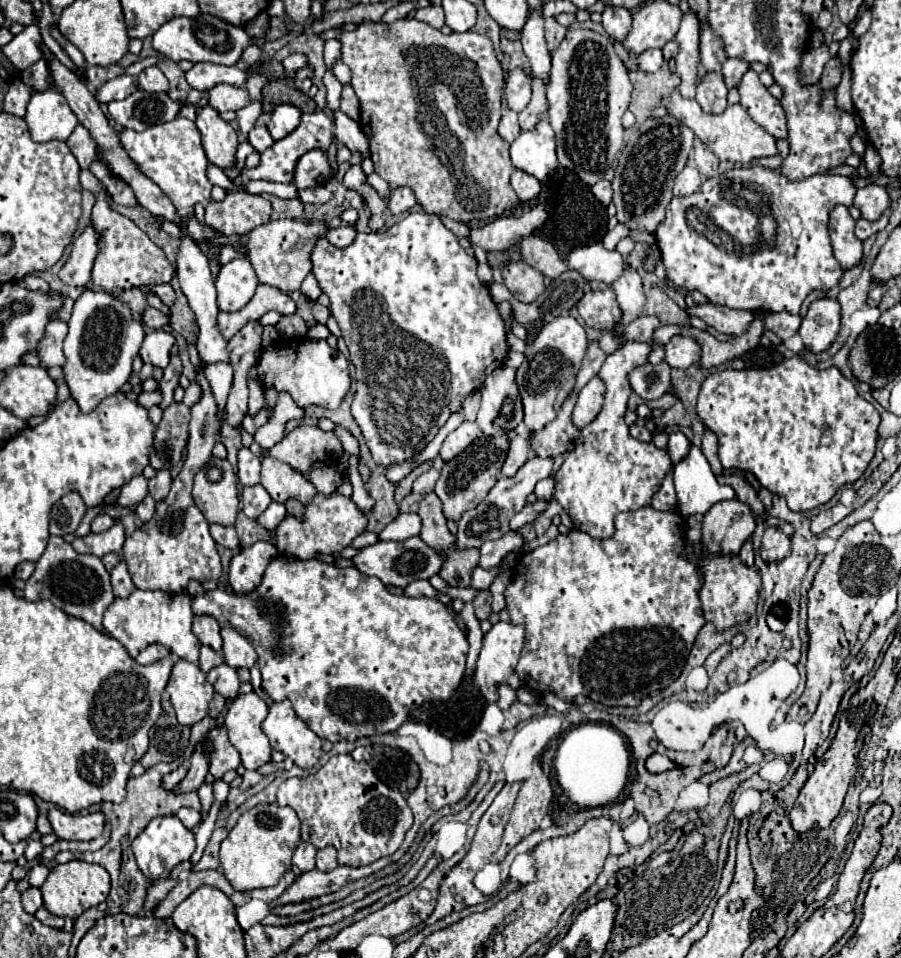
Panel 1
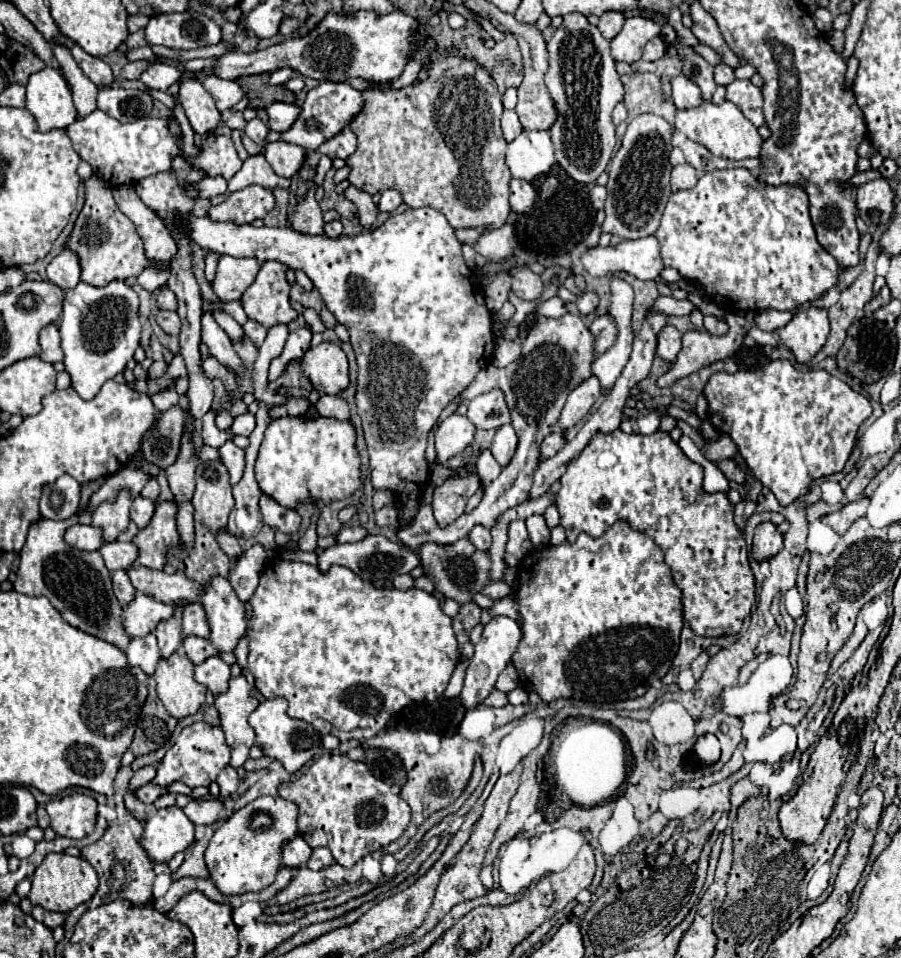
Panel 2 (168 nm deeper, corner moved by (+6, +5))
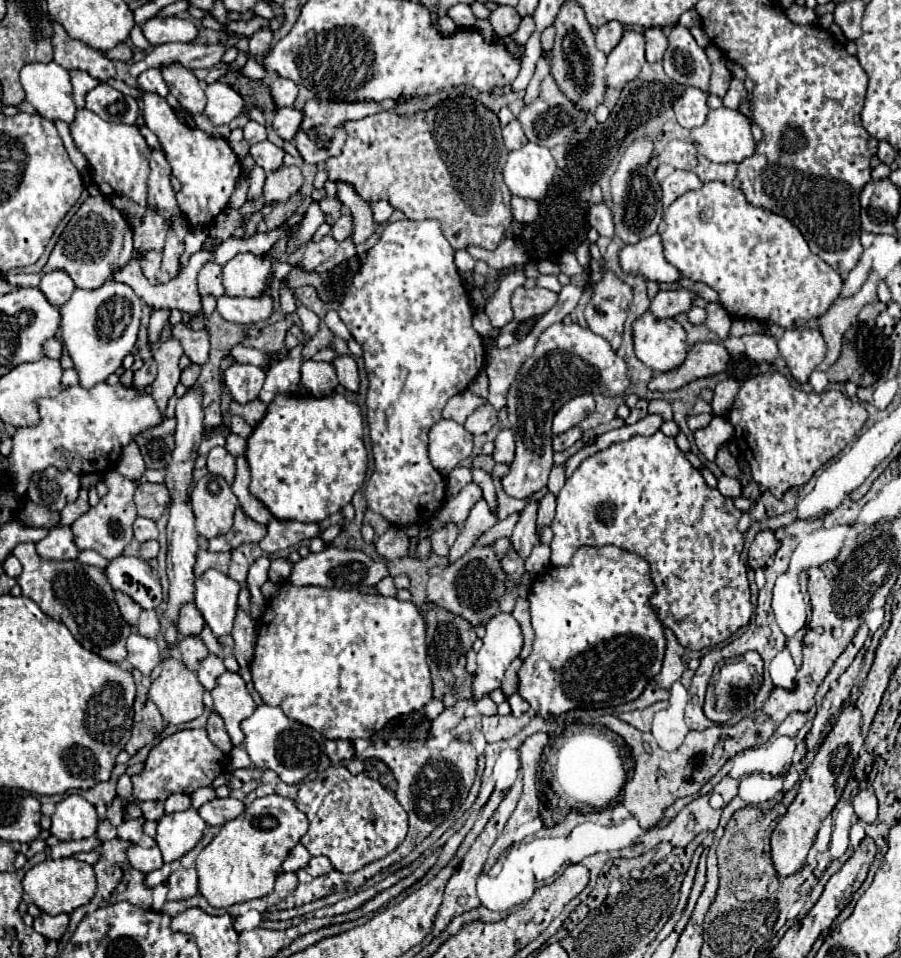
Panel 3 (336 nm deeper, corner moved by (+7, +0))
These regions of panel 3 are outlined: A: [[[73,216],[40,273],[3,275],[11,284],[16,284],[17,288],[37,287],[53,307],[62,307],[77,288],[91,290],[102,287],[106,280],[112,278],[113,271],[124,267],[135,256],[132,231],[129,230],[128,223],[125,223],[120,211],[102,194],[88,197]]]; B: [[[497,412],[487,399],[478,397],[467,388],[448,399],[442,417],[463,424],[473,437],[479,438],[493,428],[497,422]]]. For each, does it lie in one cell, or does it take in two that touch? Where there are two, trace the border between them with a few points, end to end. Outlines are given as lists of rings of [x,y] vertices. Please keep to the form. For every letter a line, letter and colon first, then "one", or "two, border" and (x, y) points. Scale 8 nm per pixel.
A: two, border (37, 287), (40, 278), (45, 273), (57, 269), (63, 270), (77, 287)
B: two, border (488, 404), (486, 403), (476, 408), (464, 420), (464, 423)

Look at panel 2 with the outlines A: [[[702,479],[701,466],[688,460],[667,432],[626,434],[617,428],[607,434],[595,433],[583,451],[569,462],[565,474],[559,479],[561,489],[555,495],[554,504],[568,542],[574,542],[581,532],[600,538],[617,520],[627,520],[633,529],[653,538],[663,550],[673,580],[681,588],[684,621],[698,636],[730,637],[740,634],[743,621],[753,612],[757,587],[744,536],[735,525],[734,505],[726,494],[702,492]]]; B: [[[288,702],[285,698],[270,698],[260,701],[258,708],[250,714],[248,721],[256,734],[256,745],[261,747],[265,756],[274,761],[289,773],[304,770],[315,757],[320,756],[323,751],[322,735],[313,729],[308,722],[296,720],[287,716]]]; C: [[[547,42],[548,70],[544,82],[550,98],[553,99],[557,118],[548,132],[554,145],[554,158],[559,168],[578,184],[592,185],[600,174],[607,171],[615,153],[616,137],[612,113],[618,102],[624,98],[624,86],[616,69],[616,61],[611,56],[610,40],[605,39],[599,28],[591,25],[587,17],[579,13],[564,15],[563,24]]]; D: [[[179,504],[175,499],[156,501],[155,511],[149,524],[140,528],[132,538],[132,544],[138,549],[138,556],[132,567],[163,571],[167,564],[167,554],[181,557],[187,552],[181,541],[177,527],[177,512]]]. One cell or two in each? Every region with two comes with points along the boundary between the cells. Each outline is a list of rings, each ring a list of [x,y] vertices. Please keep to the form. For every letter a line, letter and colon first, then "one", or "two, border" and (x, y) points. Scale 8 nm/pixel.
A: one
B: one
C: one
D: one

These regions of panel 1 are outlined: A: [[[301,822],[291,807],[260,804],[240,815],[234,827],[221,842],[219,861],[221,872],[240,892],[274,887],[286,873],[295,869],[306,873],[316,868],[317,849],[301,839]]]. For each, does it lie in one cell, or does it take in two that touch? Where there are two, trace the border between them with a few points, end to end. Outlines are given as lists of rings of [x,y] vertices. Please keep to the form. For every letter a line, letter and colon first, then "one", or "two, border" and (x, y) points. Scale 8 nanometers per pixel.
A: two, border (301, 841), (292, 852), (291, 866), (293, 868)

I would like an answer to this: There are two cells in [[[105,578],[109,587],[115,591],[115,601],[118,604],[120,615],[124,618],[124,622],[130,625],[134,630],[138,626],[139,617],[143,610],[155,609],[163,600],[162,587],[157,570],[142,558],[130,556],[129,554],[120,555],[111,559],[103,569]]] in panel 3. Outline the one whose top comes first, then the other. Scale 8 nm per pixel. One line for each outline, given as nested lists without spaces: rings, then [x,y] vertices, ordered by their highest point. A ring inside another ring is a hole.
[[[122,554],[111,559],[103,571],[109,587],[128,595],[142,610],[155,609],[163,600],[157,570],[142,558]]]
[[[115,592],[115,601],[118,604],[120,615],[124,618],[124,622],[128,623],[131,629],[134,630],[138,626],[139,617],[143,611],[140,605],[133,602],[133,599],[128,598],[128,595],[123,595],[119,592]]]

